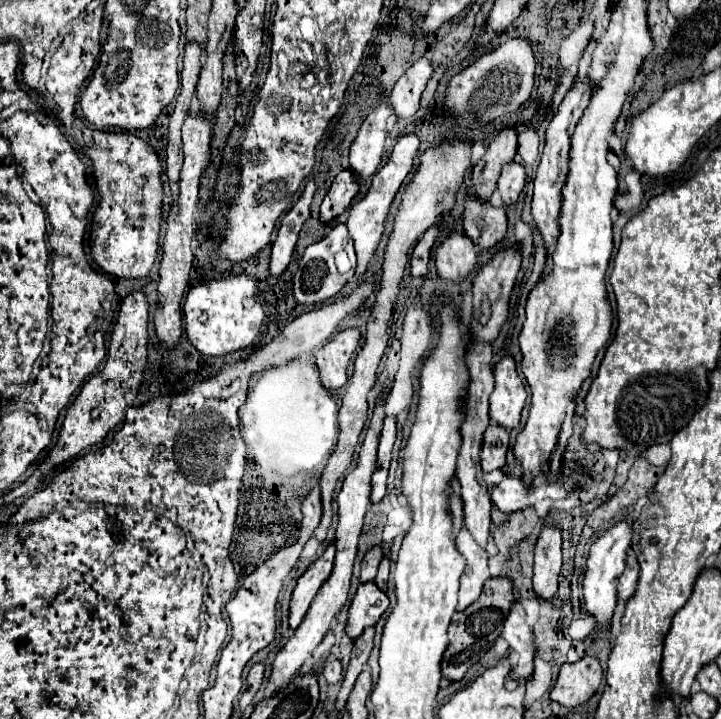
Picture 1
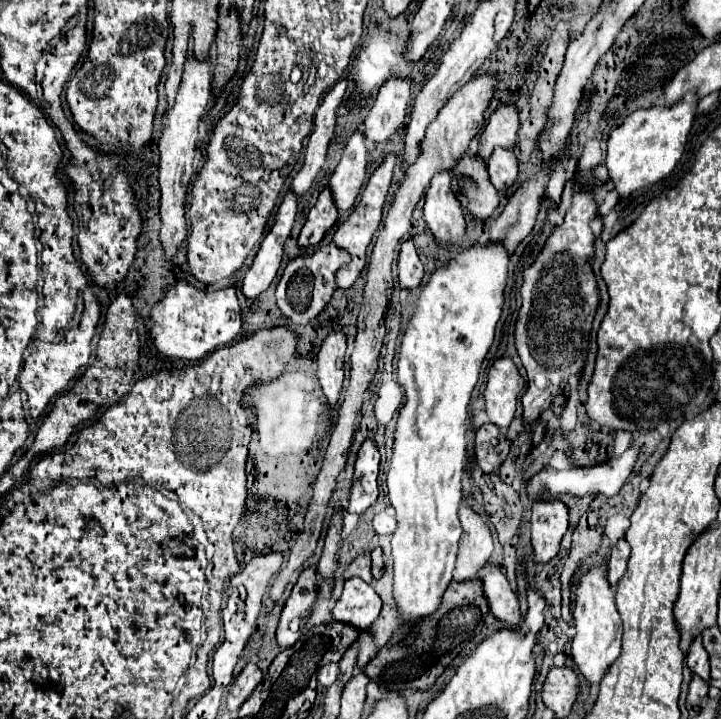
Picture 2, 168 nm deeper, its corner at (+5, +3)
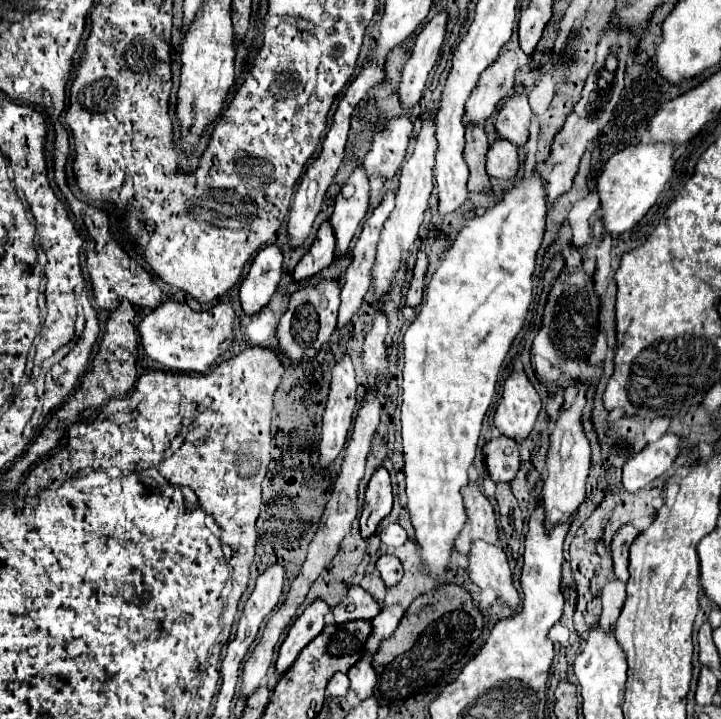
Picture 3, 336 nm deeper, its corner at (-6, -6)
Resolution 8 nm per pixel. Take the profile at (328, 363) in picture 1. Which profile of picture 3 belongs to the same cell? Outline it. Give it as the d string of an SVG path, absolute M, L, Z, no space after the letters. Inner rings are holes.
M344 356L332 368L330 394L322 420L322 440L320 440L320 464L328 468L344 448L348 430L352 426L356 408L356 380L350 356Z

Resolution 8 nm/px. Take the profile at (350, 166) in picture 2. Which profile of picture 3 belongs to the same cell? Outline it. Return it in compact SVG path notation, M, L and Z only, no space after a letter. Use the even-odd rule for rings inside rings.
M358 166L354 174L348 178L348 182L342 186L340 194L336 196L334 212L330 216L332 230L336 236L336 258L348 252L350 240L358 230L362 218L366 216L368 188L368 176L364 174L364 168Z

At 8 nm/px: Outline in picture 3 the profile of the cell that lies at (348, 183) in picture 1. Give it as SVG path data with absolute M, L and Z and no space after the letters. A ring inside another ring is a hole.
M324 222L316 234L316 240L312 244L312 248L308 250L308 254L298 262L298 266L294 268L292 278L296 282L304 282L306 278L322 272L324 268L328 268L334 260L334 234L330 228L330 222Z

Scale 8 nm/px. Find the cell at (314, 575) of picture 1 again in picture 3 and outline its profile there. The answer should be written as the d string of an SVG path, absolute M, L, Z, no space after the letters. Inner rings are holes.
M314 602L312 606L308 606L298 618L296 622L290 626L286 640L280 646L278 652L278 660L276 660L276 674L282 676L298 658L298 654L302 652L302 648L316 638L316 634L322 632L324 628L324 614L328 612L328 606L324 602Z

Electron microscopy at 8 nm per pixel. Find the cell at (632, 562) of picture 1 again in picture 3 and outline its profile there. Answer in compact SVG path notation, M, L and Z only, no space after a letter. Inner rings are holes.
M624 524L624 526L620 526L620 530L616 530L616 534L610 542L610 550L612 550L612 558L614 558L614 572L620 582L628 580L628 548L636 540L638 534L640 534L640 530L636 530L632 524Z

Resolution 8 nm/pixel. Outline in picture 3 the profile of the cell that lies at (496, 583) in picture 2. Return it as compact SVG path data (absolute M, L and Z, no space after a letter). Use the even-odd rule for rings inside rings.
M472 540L468 554L468 574L480 588L490 588L510 608L520 604L520 596L512 584L512 572L506 560L506 552L500 544L484 540Z

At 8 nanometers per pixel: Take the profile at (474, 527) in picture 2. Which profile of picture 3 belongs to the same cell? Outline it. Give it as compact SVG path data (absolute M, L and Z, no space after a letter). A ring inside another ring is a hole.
M468 482L464 486L464 508L466 508L466 524L456 536L456 550L468 556L468 544L472 538L484 538L486 542L498 542L498 528L494 518L494 506L484 496L476 482Z

